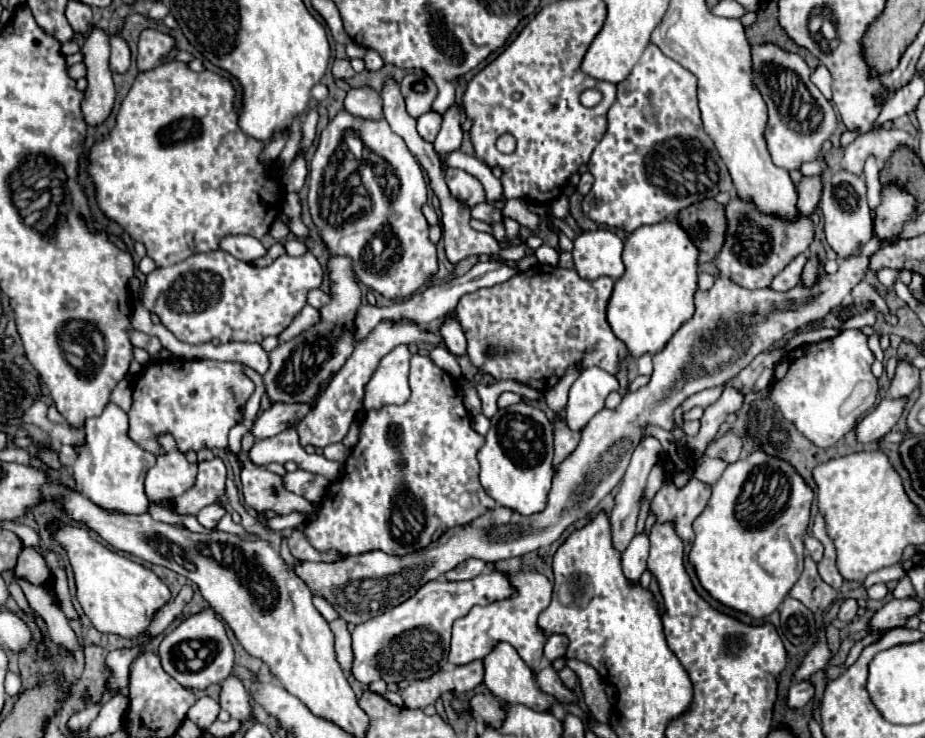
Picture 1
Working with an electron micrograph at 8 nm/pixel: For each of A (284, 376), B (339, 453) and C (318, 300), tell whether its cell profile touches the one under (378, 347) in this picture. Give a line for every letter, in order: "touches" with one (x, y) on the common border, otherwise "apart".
A: touches (343, 365)
B: touches (331, 443)
C: apart

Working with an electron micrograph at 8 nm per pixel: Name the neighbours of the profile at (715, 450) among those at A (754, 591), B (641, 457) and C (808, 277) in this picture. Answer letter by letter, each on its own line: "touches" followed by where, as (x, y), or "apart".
A: touches (736, 460)
B: apart
C: apart

